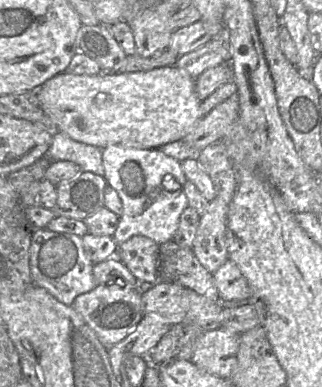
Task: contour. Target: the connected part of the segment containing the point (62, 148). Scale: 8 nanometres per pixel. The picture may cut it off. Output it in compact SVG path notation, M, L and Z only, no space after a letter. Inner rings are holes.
M53 131L52 142L45 157L53 162L71 161L83 172L92 172L104 177L102 150L96 146L75 141L59 131Z

